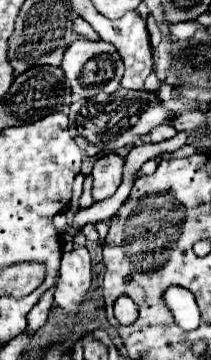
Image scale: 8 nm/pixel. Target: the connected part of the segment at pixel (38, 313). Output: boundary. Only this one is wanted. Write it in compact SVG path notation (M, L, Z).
M49 289L49 291L39 299L39 303L31 309L31 313L27 315L27 321L29 321L29 325L27 325L27 333L29 333L29 335L33 335L39 327L45 325L51 305L53 305L53 289Z

